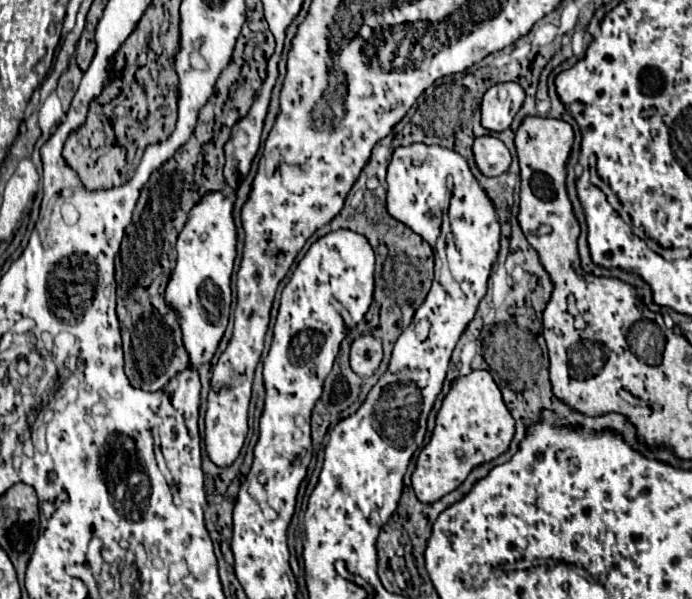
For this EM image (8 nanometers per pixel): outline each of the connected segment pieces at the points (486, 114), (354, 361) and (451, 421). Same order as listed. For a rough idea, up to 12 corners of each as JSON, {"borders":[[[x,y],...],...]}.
{"borders":[[[516,82],[482,98],[482,126],[504,132],[522,108]],[[372,334],[350,346],[350,366],[372,376],[382,360],[382,342]],[[490,372],[454,378],[412,472],[432,504],[510,446]]]}

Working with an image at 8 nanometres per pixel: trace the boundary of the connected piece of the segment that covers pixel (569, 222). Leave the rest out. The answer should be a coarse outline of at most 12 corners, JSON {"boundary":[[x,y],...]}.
{"boundary":[[526,118],[516,132],[518,222],[554,282],[562,320],[562,272],[578,220],[566,192],[574,130]]}

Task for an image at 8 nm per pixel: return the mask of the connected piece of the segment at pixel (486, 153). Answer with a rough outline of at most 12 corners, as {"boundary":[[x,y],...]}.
{"boundary":[[496,136],[474,140],[476,166],[484,176],[500,176],[512,156]]}

